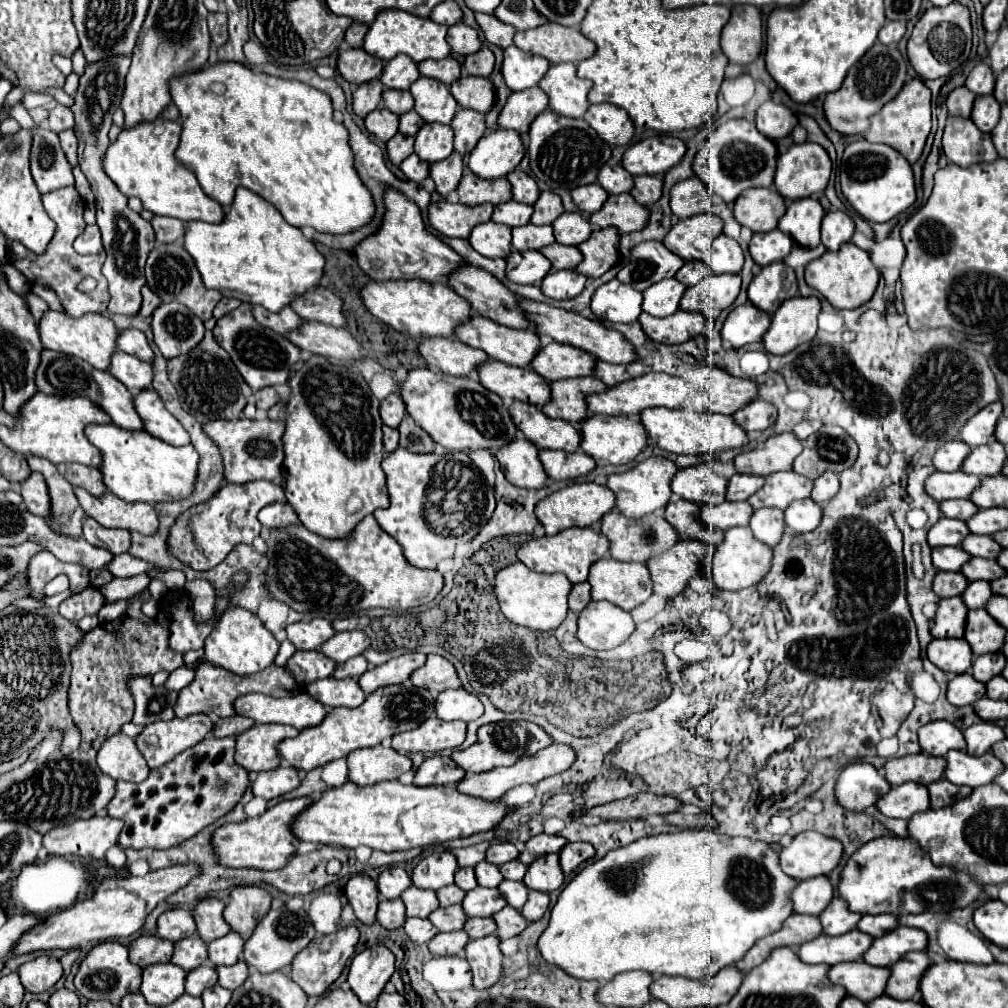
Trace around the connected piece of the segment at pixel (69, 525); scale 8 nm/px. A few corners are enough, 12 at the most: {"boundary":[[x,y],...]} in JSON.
{"boundary":[[27,456],[45,476],[49,526],[79,538],[85,516],[71,484],[45,458]]}

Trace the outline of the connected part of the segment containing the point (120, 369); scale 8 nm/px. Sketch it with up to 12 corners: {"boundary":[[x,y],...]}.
{"boundary":[[113,352],[109,374],[131,394],[153,378],[149,362]]}

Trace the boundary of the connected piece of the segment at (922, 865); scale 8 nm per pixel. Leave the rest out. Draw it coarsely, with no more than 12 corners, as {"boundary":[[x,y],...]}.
{"boundary":[[913,838],[863,844],[837,892],[859,914],[953,912],[983,888]]}

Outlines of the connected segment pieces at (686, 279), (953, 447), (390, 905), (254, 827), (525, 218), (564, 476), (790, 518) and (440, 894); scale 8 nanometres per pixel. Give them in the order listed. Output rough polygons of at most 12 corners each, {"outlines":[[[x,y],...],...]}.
{"outlines":[[[691,260],[675,278],[693,286],[709,274],[705,262]],[[961,440],[945,442],[933,454],[933,466],[955,472],[969,446]],[[401,898],[379,902],[377,922],[387,930],[403,926]],[[309,798],[223,824],[211,836],[225,868],[279,870],[299,840],[289,832]],[[509,200],[495,206],[493,222],[505,226],[523,226],[533,208]],[[539,450],[547,476],[573,480],[597,464],[585,452]],[[811,498],[785,510],[785,524],[803,534],[821,522],[821,506]],[[455,884],[437,890],[441,906],[461,904],[465,892]]]}

